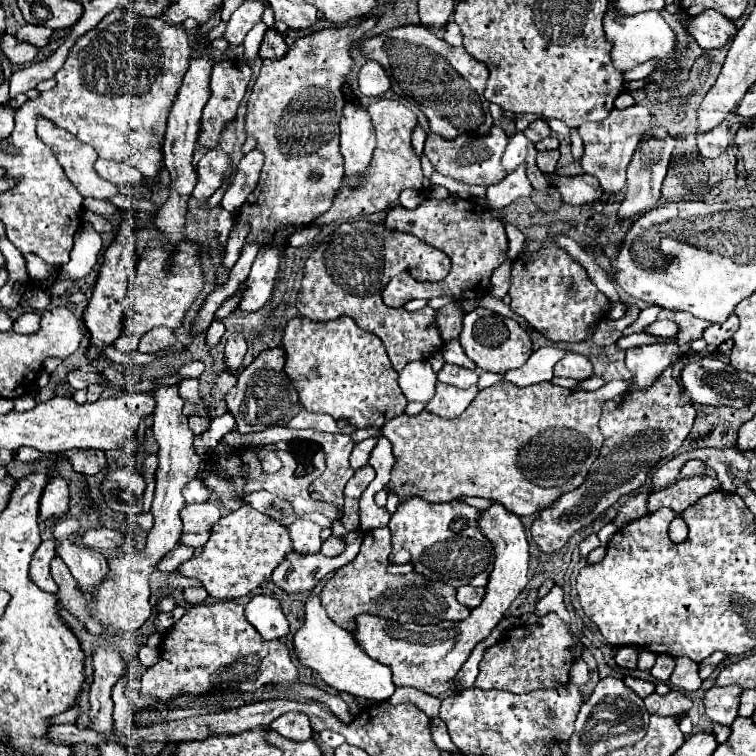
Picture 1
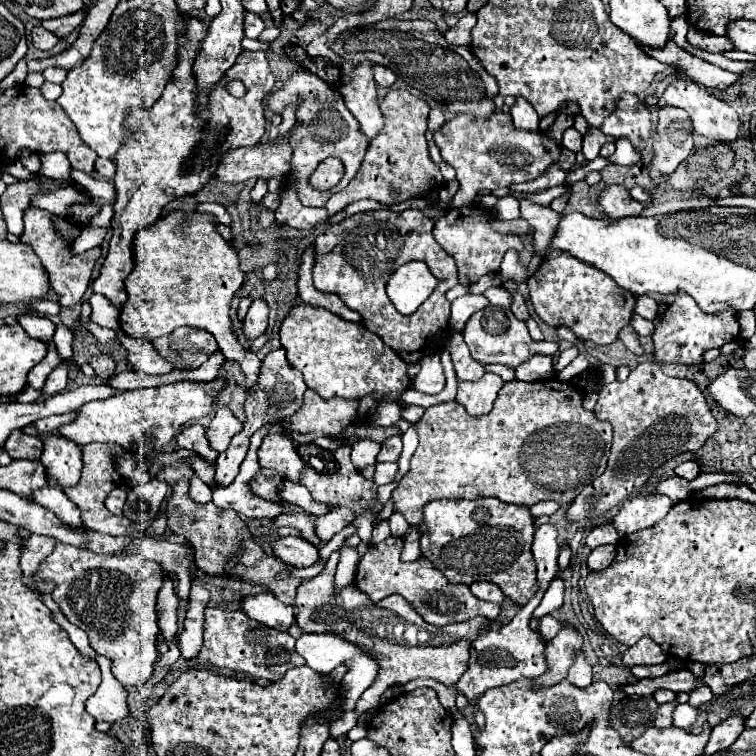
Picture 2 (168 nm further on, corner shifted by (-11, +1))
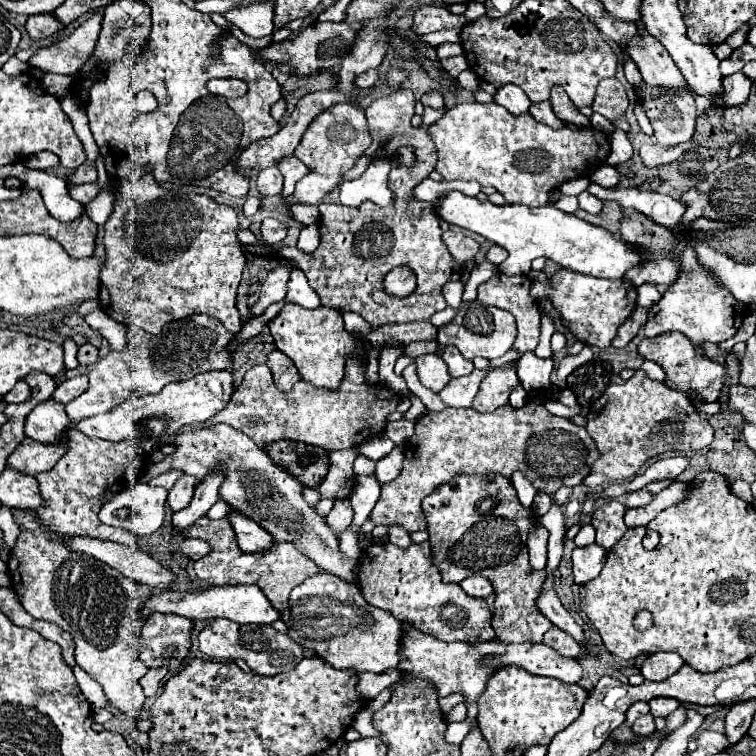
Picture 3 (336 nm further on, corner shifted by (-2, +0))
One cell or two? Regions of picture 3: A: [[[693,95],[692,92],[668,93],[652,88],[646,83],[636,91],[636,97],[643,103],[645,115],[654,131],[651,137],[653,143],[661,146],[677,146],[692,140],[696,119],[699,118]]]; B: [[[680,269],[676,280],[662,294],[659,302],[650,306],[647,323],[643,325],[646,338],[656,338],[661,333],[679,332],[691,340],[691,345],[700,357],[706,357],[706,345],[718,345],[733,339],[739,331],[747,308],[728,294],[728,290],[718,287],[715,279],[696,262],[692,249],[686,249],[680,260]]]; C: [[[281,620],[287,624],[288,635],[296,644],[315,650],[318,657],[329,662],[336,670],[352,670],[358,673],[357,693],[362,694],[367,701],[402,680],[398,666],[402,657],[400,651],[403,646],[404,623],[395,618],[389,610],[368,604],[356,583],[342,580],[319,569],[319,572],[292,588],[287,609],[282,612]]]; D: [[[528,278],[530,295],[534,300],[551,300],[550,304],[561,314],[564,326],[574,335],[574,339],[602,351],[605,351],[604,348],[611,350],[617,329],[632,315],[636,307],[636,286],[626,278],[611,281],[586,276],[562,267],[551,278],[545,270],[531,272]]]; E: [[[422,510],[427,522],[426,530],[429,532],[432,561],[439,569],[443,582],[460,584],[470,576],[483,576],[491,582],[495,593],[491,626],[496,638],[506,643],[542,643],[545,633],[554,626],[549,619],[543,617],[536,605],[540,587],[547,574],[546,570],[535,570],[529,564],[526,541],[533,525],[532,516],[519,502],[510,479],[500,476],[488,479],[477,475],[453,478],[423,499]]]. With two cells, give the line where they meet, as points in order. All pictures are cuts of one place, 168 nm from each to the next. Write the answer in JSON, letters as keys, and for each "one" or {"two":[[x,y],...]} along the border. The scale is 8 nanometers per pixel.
{"A":"one","B":"one","C":{"two":[[397,668],[389,668],[382,673],[370,671],[358,673]]},"D":"one","E":"one"}

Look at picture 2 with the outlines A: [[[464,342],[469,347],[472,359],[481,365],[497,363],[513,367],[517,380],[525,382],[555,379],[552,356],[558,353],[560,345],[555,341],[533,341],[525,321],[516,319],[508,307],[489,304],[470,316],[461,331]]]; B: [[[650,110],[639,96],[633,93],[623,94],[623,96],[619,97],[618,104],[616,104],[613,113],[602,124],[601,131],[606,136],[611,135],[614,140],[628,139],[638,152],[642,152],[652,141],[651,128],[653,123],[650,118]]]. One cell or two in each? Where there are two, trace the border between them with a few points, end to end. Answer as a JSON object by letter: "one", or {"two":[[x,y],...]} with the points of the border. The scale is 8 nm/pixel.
{"A":{"two":[[551,356],[549,354],[537,353],[527,358],[514,369]]},"B":"one"}

